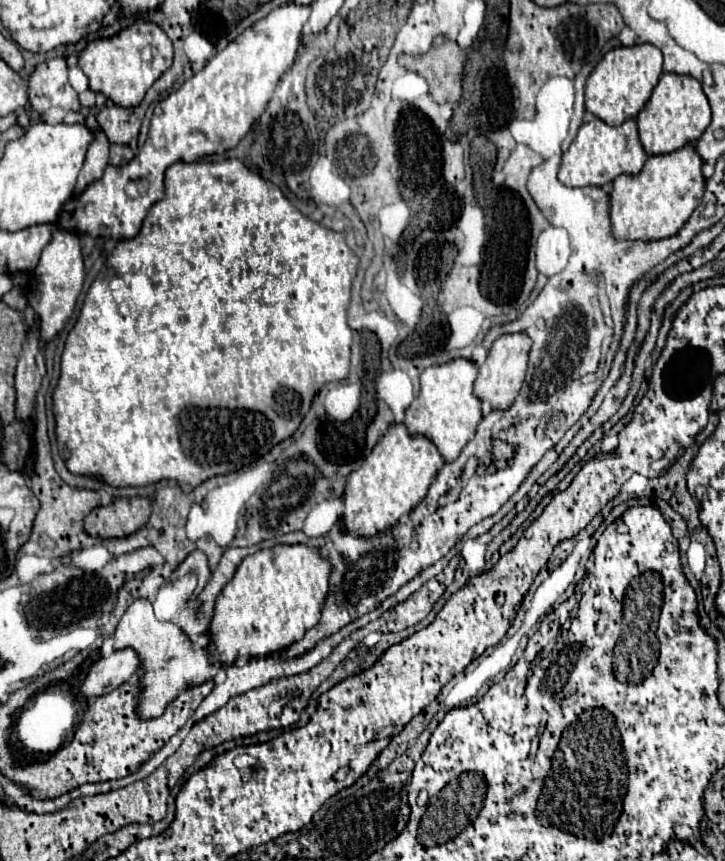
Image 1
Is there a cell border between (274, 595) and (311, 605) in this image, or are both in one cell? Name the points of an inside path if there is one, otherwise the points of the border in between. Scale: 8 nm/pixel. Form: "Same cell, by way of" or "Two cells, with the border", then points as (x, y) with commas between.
Same cell, by way of (294, 593)

